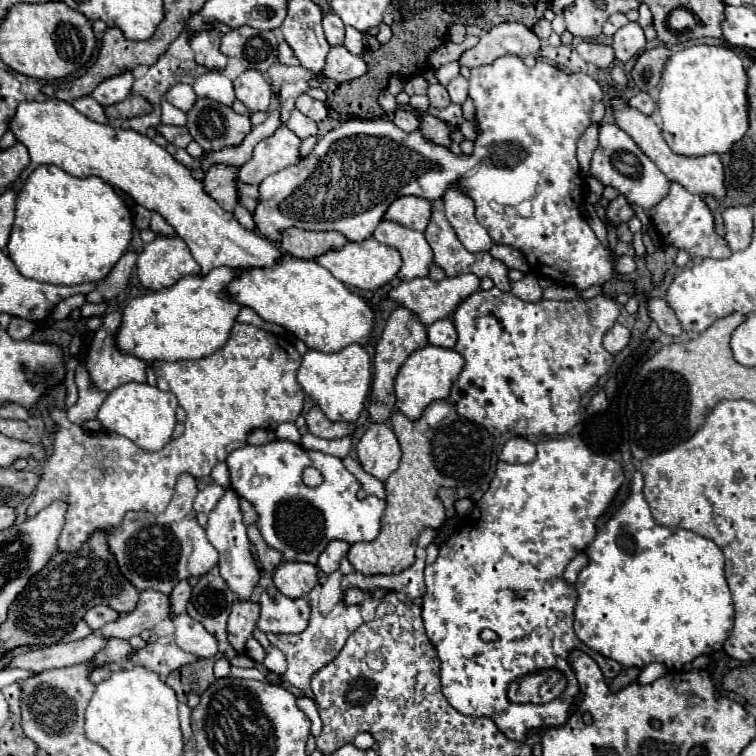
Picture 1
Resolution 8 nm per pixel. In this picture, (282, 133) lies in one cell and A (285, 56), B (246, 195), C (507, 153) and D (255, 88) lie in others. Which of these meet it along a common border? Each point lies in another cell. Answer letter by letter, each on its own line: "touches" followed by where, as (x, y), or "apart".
A: apart
B: touches (247, 183)
C: touches (280, 170)
D: apart

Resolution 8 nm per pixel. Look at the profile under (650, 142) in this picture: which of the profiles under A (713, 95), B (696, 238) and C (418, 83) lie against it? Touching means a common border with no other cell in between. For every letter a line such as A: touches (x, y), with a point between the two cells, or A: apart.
A: touches (679, 153)
B: touches (687, 189)
C: apart

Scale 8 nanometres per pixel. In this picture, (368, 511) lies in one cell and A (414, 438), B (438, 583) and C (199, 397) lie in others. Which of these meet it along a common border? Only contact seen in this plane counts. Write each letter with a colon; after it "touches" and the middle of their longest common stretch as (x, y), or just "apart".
A: touches (380, 528)
B: apart
C: touches (232, 451)

